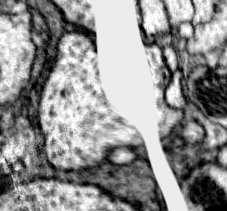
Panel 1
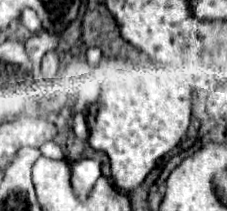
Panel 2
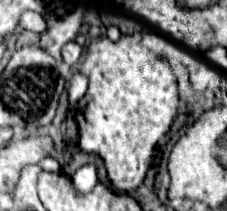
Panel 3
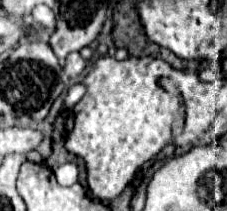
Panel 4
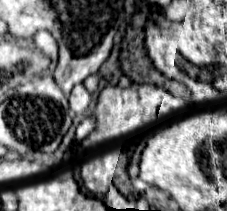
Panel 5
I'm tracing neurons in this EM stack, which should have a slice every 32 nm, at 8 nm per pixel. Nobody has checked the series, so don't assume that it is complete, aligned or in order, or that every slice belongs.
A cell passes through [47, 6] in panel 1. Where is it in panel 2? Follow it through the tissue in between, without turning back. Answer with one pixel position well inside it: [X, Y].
[139, 198]

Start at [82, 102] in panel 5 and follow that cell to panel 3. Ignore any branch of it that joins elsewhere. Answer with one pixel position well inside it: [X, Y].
[73, 52]

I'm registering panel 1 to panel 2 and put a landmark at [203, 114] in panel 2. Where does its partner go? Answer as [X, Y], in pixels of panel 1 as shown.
[26, 125]

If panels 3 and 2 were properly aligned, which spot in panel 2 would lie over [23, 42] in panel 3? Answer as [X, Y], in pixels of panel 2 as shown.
[15, 35]

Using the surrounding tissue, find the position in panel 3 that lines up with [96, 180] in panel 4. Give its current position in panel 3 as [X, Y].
[117, 175]

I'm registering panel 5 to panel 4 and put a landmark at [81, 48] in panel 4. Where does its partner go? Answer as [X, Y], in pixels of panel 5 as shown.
[83, 78]

